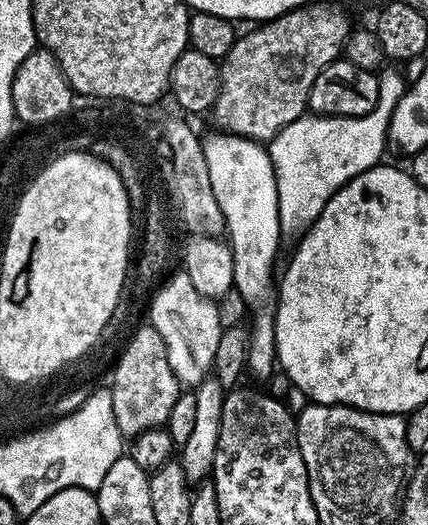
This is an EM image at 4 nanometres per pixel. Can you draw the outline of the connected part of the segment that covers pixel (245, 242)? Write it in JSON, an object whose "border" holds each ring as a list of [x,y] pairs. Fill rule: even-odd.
{"border":[[[213,131],[209,138],[204,138],[203,155],[211,175],[215,203],[219,203],[219,211],[223,211],[224,232],[229,233],[227,244],[233,256],[233,288],[243,295],[251,321],[253,317],[247,369],[250,374],[253,372],[257,377],[268,379],[278,368],[275,319],[279,289],[275,284],[275,273],[273,277],[273,264],[277,261],[277,248],[283,242],[273,164],[268,148],[262,142],[224,131]]]}

